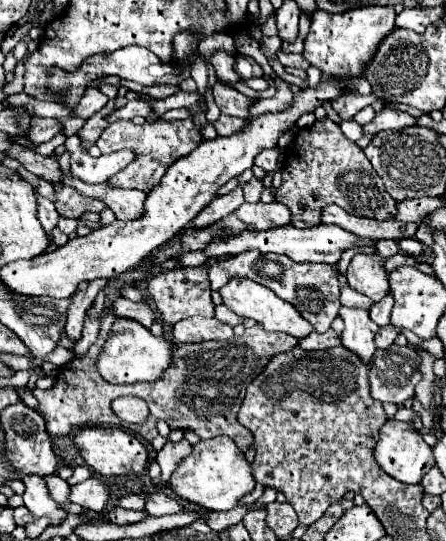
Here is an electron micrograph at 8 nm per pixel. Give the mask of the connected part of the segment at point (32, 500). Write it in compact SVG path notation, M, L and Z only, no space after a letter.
M26 476L24 478L26 492L24 492L24 506L30 510L34 516L50 516L52 524L60 524L60 518L66 516L66 512L48 496L48 488L44 484L44 478L34 478Z

